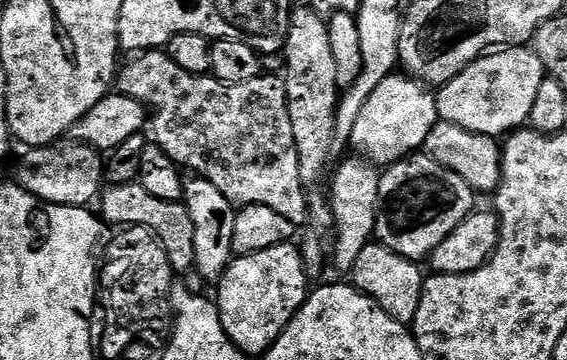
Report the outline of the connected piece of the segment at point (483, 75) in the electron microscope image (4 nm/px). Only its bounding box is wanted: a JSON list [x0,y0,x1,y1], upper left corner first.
[436,46,546,137]

